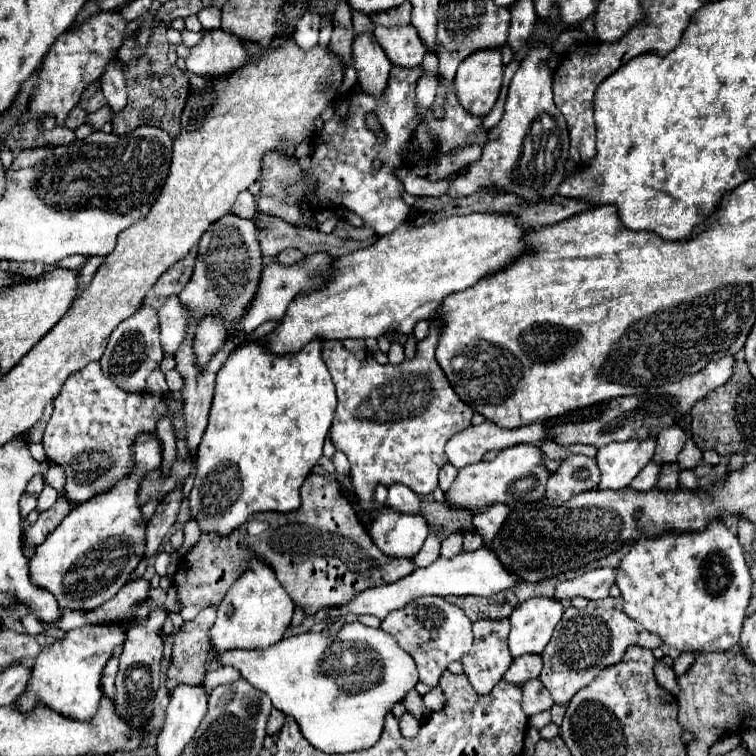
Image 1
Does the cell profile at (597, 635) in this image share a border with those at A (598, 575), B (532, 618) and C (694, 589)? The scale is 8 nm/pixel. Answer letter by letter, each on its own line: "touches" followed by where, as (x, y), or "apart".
A: touches (600, 599)
B: touches (553, 632)
C: touches (639, 621)

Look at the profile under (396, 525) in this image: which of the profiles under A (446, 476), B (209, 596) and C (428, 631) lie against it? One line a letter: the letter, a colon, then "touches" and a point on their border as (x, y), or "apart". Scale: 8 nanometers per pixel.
A: apart
B: touches (381, 550)
C: apart

